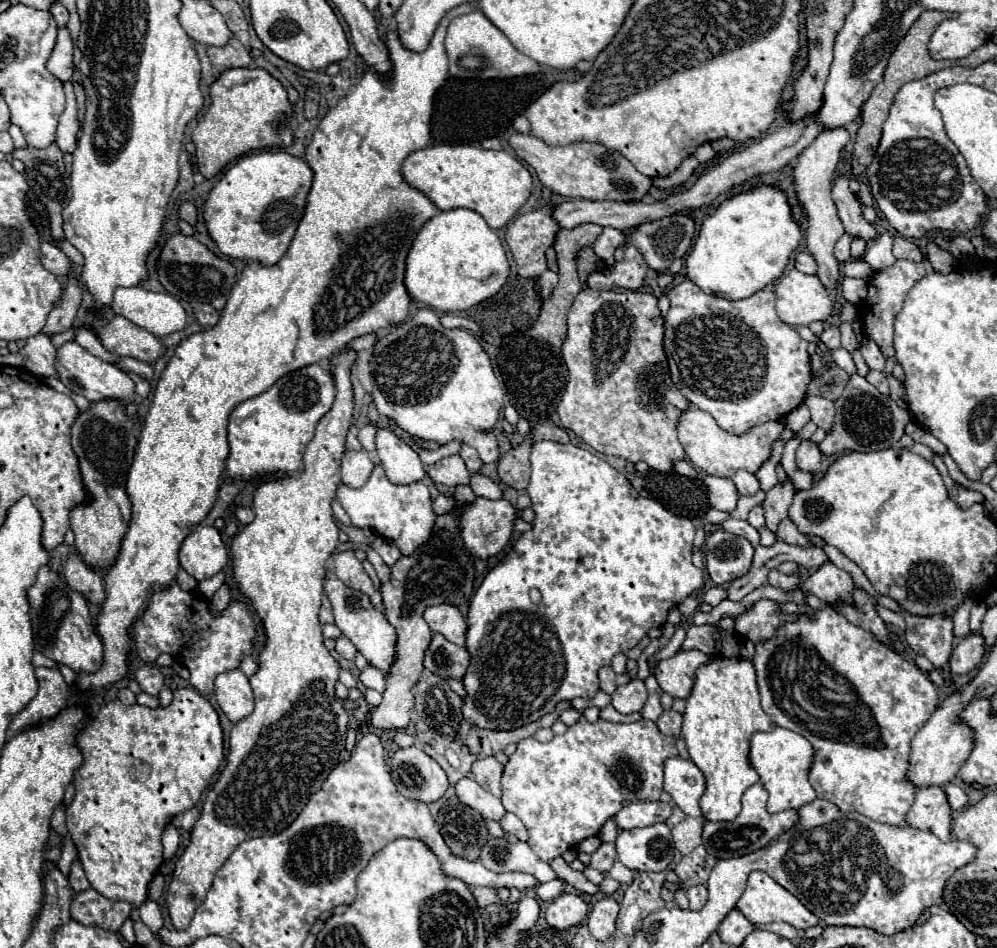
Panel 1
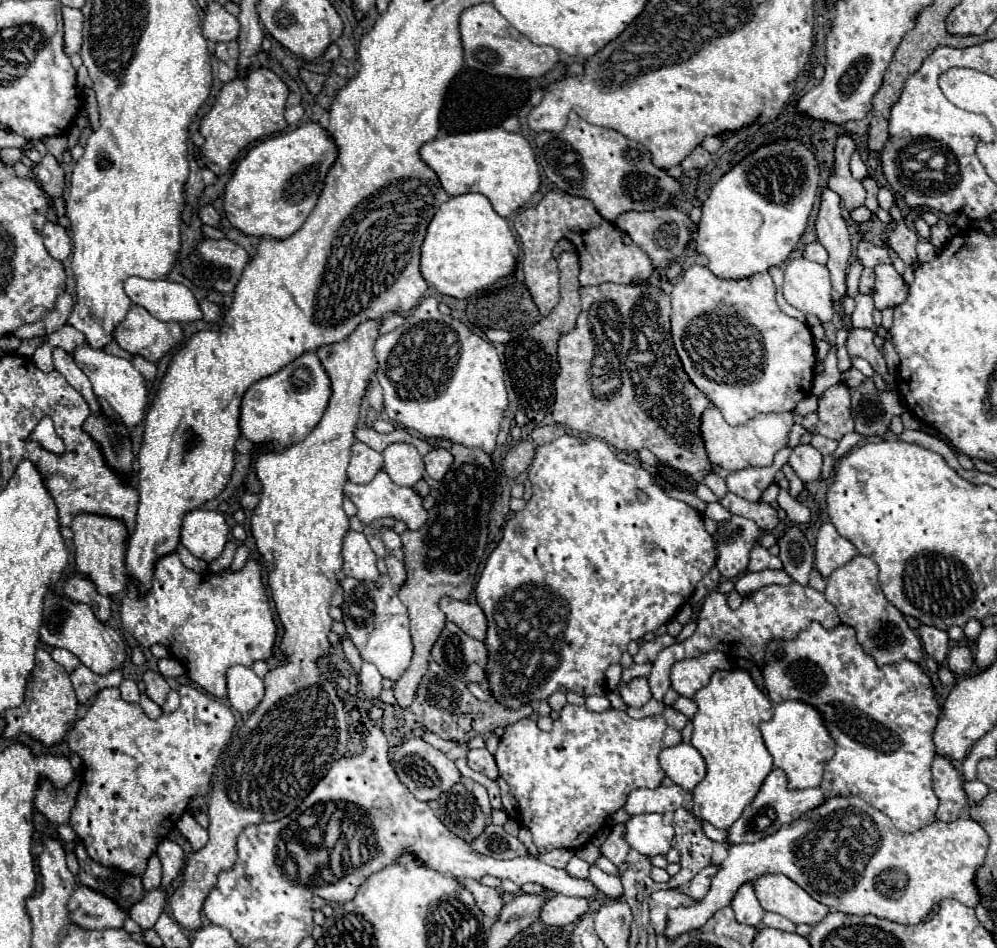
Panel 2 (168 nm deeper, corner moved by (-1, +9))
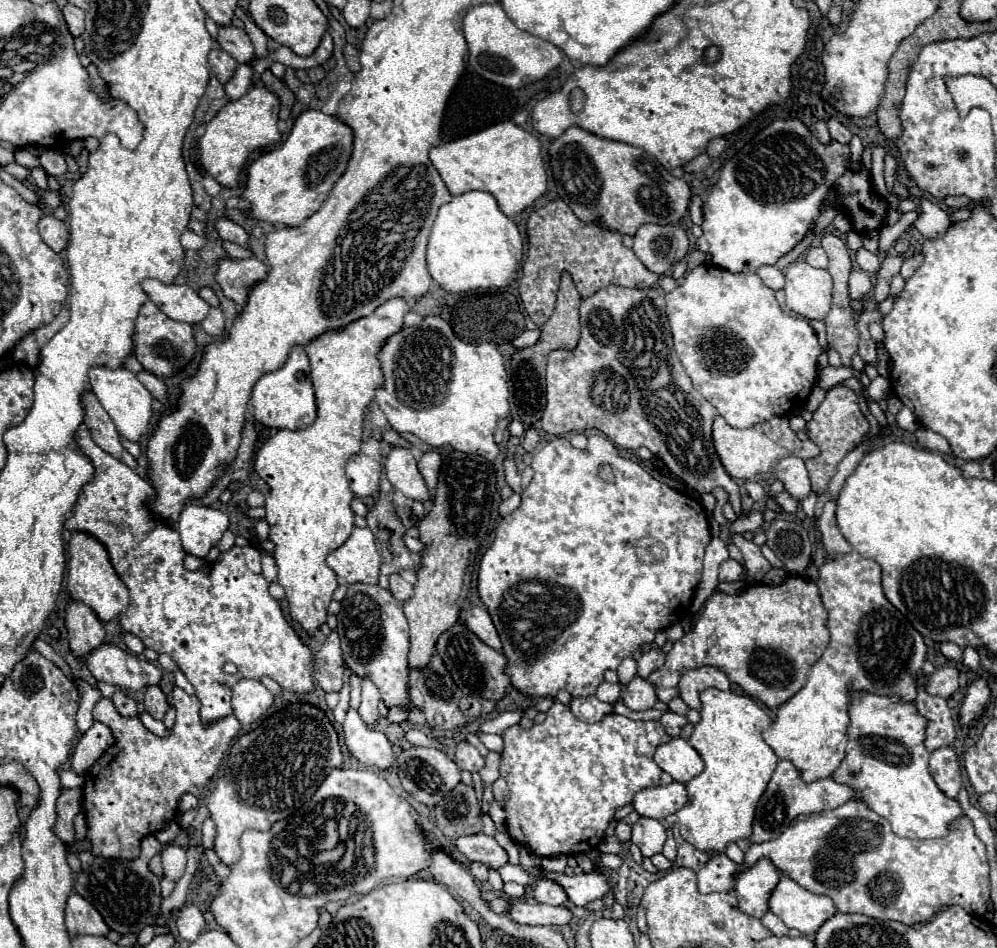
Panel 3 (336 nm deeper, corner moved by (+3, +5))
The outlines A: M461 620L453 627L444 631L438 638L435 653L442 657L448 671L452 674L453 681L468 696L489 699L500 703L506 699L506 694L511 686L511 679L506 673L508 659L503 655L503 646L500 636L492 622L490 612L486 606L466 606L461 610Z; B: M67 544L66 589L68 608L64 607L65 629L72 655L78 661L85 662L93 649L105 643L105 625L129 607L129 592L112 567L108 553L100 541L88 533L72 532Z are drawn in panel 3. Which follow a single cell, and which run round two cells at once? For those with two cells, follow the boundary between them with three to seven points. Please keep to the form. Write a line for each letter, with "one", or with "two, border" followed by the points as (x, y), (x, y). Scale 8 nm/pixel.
A: two, border (464, 624), (483, 642), (502, 652)
B: two, border (68, 599), (83, 602), (105, 624)

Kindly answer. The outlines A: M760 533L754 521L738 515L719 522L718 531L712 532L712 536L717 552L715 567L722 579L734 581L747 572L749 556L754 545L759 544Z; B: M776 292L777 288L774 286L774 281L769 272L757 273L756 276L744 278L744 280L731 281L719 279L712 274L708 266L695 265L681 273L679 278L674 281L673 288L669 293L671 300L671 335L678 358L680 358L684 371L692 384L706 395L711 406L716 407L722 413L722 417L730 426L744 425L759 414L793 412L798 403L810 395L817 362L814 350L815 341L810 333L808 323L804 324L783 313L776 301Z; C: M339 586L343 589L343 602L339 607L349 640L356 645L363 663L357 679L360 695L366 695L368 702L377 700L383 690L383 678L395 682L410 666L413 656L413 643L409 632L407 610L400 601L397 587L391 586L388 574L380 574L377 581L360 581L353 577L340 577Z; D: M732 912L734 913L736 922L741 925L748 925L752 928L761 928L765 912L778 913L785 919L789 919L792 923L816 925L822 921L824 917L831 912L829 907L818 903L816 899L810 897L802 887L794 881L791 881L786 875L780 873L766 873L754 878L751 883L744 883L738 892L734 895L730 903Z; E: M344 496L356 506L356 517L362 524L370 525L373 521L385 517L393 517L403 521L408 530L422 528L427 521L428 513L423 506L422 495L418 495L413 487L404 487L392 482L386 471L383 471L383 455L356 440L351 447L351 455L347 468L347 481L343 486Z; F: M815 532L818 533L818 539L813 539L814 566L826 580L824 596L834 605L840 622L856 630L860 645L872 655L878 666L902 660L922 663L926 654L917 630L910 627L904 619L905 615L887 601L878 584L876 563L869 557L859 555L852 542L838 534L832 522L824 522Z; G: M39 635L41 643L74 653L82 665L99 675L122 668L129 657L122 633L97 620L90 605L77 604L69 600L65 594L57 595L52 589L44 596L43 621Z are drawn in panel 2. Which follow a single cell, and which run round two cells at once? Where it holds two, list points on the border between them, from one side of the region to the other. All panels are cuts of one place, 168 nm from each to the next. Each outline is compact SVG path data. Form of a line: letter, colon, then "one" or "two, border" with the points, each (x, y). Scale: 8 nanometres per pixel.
A: one
B: one
C: two, border (363, 661), (371, 662), (383, 677)
D: two, border (751, 883), (753, 893), (765, 911)
E: two, border (382, 470), (365, 483), (347, 480)
F: two, border (858, 555), (836, 568), (825, 578)
G: one

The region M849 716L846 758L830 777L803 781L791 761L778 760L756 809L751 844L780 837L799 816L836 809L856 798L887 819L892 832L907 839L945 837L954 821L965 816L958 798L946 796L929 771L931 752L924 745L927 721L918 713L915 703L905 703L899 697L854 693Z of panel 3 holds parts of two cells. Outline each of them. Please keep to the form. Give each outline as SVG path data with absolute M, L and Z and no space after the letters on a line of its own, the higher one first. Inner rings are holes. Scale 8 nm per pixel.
M868 692L854 693L851 704L849 706L850 726L848 726L848 743L846 744L846 758L842 760L840 766L834 771L831 777L834 777L835 781L850 785L856 791L859 791L859 798L864 801L864 804L868 805L872 811L878 813L880 817L884 817L890 822L891 831L896 833L897 836L907 839L934 839L942 838L948 835L951 830L951 825L959 817L965 816L964 810L962 809L958 798L950 798L944 794L944 791L936 785L934 778L929 771L929 759L931 752L928 752L924 745L925 730L927 721L918 713L915 703L905 703L901 701L899 697L883 697L876 694L870 694Z
M779 759L776 770L764 790L754 816L751 844L764 843L776 839L784 833L793 820L811 813L836 809L846 801L859 798L859 791L850 785L835 781L834 777L826 777L812 782L803 781L799 769L791 761Z

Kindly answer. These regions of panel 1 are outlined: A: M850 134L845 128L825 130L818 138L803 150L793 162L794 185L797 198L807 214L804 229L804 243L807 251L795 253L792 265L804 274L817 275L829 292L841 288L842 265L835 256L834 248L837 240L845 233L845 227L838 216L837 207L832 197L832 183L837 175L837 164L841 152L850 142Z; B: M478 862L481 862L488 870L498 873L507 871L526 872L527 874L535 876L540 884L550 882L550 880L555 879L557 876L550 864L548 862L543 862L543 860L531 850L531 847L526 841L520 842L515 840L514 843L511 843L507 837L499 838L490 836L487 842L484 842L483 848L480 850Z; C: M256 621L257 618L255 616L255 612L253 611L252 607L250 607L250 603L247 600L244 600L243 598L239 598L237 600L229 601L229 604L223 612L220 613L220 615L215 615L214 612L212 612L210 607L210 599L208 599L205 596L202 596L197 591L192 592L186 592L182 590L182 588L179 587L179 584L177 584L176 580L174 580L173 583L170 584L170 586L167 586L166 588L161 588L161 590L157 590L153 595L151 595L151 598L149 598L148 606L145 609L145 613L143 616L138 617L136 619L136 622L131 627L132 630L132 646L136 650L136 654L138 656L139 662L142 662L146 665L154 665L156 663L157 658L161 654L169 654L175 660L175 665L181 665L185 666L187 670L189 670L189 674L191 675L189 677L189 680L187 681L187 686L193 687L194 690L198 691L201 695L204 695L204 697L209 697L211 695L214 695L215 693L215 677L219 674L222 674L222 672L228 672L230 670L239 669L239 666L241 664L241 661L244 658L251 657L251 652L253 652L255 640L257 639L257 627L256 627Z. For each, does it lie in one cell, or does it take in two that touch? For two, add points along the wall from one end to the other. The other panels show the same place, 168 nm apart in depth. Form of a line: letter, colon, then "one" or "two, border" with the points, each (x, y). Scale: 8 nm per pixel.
A: two, border (807, 252), (813, 256), (817, 264), (816, 274)
B: one
C: one

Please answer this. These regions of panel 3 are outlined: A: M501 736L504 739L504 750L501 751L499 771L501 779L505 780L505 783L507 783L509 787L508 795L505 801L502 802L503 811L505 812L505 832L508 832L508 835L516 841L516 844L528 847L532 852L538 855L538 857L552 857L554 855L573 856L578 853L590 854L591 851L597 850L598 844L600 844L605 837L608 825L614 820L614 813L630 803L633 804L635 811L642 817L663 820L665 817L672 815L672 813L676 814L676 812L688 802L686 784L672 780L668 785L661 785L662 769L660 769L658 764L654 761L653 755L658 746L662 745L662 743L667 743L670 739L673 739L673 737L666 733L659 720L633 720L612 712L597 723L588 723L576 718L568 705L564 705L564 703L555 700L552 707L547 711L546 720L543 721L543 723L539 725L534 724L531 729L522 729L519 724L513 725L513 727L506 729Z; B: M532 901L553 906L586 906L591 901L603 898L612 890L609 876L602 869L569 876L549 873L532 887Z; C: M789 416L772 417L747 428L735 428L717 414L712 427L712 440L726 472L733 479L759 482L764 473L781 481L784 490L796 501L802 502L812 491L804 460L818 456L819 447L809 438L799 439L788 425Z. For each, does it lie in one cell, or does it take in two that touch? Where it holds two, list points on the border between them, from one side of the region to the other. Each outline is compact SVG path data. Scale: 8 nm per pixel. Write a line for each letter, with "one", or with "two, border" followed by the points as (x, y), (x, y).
A: two, border (660, 785), (643, 788), (633, 797), (633, 803)
B: two, border (544, 877), (554, 880), (559, 884), (571, 904)
C: two, border (803, 460), (794, 454), (785, 456), (774, 467), (772, 474)

